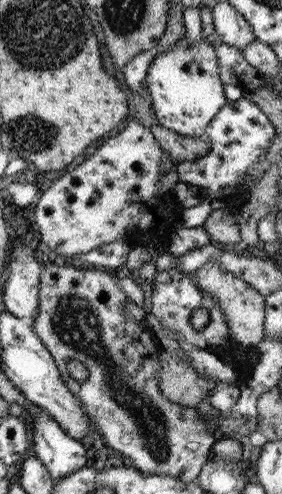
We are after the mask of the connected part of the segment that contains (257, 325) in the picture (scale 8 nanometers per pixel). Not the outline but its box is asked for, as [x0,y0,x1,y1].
[191,263,265,349]

